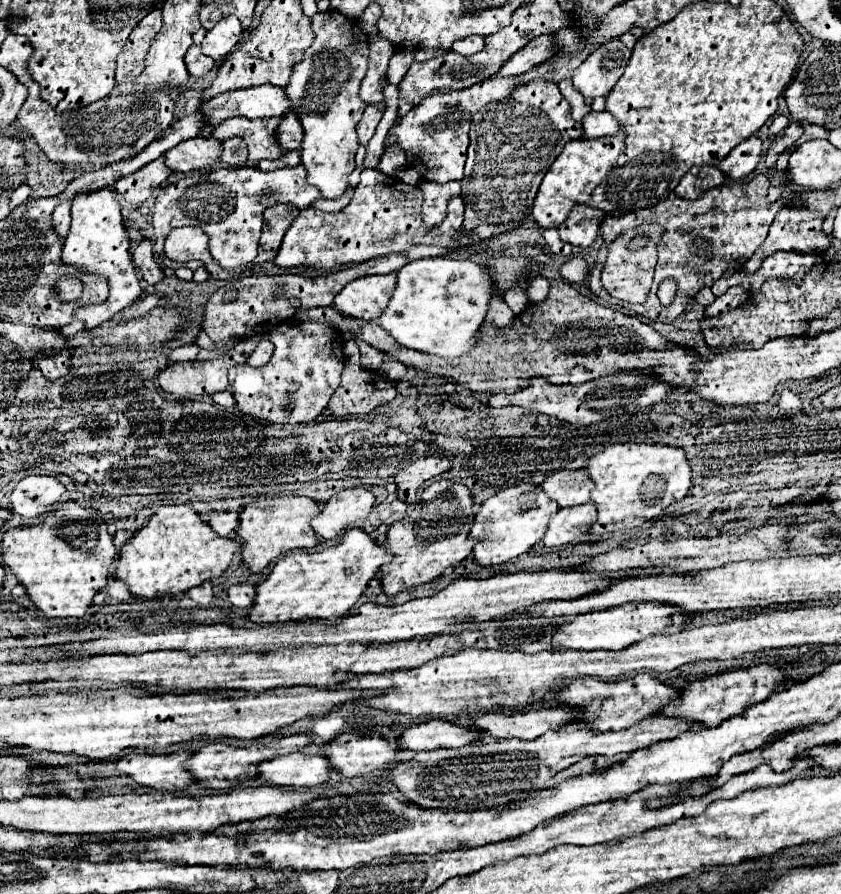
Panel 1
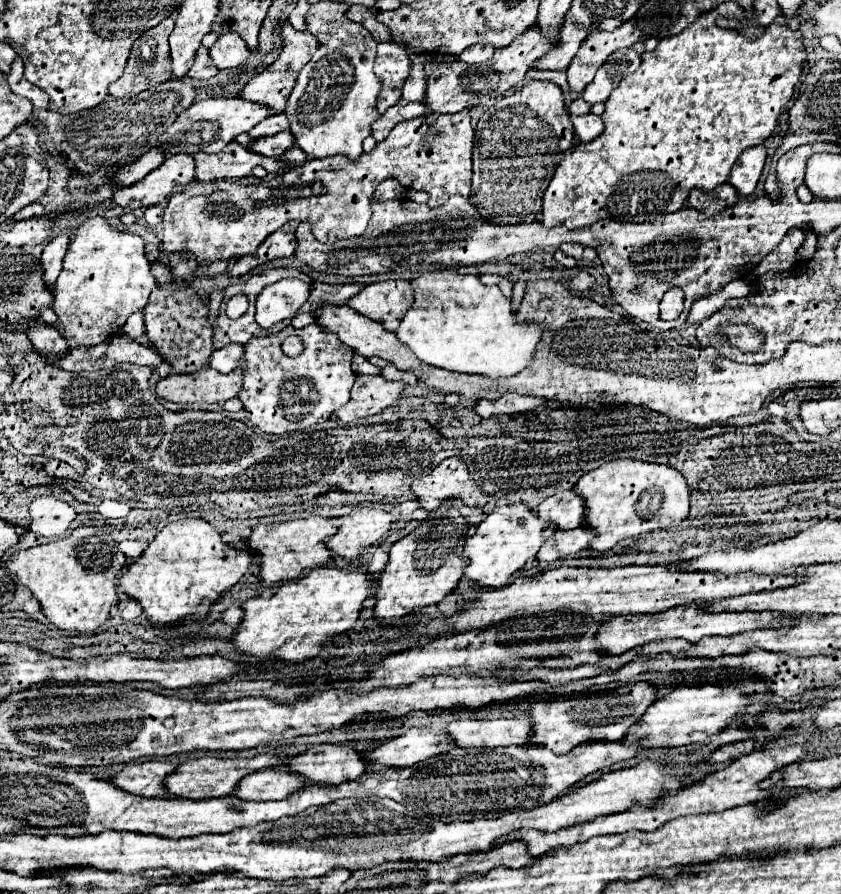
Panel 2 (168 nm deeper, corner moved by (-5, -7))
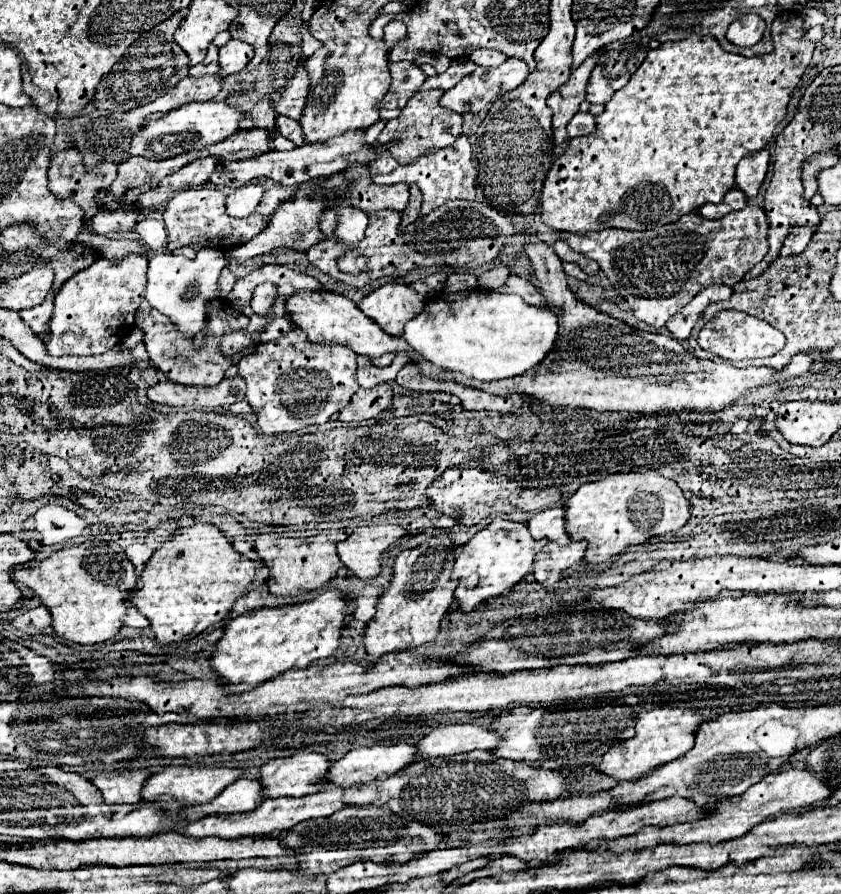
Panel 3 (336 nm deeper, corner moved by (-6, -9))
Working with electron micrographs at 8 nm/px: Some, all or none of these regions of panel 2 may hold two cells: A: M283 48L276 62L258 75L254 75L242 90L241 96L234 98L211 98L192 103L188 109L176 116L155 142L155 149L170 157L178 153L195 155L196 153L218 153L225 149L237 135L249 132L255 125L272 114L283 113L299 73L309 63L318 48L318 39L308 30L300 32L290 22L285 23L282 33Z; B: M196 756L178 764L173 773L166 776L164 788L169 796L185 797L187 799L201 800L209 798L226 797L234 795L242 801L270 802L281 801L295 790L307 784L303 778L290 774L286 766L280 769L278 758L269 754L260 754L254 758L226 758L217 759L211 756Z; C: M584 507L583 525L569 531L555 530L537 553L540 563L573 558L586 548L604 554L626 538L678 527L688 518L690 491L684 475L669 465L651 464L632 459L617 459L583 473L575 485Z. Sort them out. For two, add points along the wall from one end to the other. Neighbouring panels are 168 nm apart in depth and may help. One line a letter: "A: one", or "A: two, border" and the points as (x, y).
A: two, border (240, 96), (246, 100), (263, 104), (273, 113)
B: two, border (276, 764), (270, 767), (262, 767), (246, 774), (237, 783), (232, 793)
C: two, border (583, 525), (589, 527), (594, 532), (589, 541), (589, 547)

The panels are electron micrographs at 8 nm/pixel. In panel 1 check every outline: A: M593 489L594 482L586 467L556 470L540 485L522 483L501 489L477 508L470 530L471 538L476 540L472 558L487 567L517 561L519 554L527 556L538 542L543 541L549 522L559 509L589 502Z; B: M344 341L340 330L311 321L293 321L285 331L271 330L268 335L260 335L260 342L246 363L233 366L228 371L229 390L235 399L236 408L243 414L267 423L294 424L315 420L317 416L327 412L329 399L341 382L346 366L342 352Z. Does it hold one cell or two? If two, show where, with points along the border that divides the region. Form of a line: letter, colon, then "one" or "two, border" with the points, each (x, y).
A: two, border (540, 484), (542, 490), (552, 500), (556, 501), (560, 507)
B: two, border (268, 335), (273, 344), (273, 351), (269, 359), (259, 366), (246, 364)

